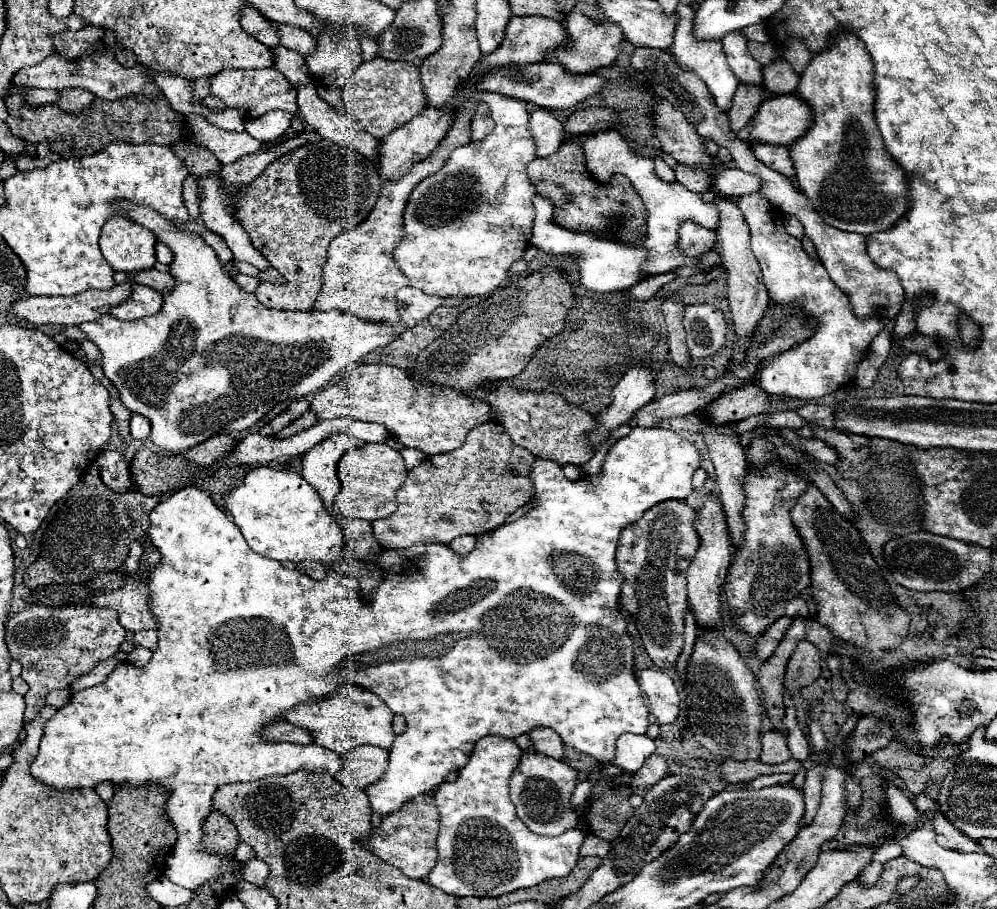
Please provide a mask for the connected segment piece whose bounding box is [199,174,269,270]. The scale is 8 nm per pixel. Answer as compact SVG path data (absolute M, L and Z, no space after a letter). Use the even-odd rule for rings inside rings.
M205 176L203 182L199 182L199 212L205 222L205 226L223 236L229 250L233 252L235 260L243 260L253 264L257 270L269 268L269 262L261 256L259 250L253 248L249 234L243 230L243 226L235 218L235 202L229 200L229 194L225 194L219 186L217 176Z

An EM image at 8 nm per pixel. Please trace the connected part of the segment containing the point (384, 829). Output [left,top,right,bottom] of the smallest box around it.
[363,794,439,880]

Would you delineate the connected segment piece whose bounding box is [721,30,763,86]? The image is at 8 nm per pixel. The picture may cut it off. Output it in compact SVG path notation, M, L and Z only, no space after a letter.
M741 30L729 32L729 36L723 36L723 50L727 54L729 66L735 72L735 76L741 80L741 84L753 84L753 86L763 86L763 74L761 74L761 64L749 56L747 50L747 38L743 36Z

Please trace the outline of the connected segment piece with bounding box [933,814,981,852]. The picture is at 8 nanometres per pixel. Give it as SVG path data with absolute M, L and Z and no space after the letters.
M943 814L935 816L933 828L935 828L935 834L937 834L937 844L943 846L943 848L957 850L957 852L977 852L977 850L981 850L979 842L969 840L951 822L945 822Z

